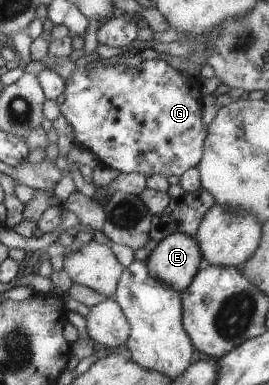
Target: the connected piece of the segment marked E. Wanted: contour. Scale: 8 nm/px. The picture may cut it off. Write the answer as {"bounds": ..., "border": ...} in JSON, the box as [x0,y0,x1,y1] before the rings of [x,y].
{"bounds":[145,233,203,292],"border":[[[172,233],[157,242],[145,265],[155,279],[182,292],[203,265],[203,258],[194,238]]]}

